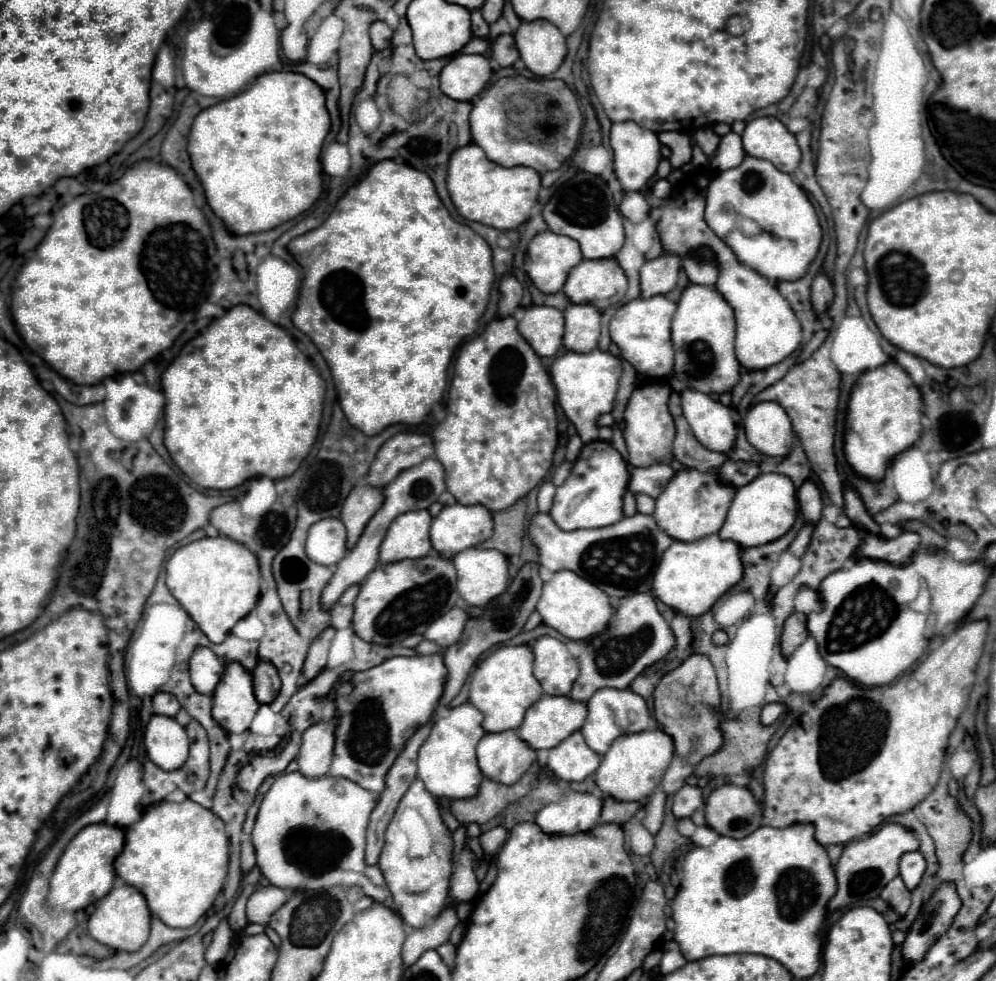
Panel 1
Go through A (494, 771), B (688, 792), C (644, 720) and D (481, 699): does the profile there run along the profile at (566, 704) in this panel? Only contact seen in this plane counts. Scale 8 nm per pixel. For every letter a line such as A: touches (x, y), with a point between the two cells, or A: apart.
A: touches (526, 742)
B: apart
C: touches (586, 715)
D: touches (526, 711)

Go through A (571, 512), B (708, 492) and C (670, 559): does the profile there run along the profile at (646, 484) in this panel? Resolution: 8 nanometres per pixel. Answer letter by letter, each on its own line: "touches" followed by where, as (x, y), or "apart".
A: touches (628, 478)
B: touches (665, 484)
C: apart

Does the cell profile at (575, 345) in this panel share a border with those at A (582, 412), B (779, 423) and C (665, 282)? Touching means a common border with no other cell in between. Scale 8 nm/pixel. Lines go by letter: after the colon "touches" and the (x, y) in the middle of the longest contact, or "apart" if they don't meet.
A: touches (581, 352)
B: apart
C: apart

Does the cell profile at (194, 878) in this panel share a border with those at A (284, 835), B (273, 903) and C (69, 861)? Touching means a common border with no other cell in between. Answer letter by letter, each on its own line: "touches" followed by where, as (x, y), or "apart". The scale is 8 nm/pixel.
A: apart
B: apart
C: touches (119, 854)

